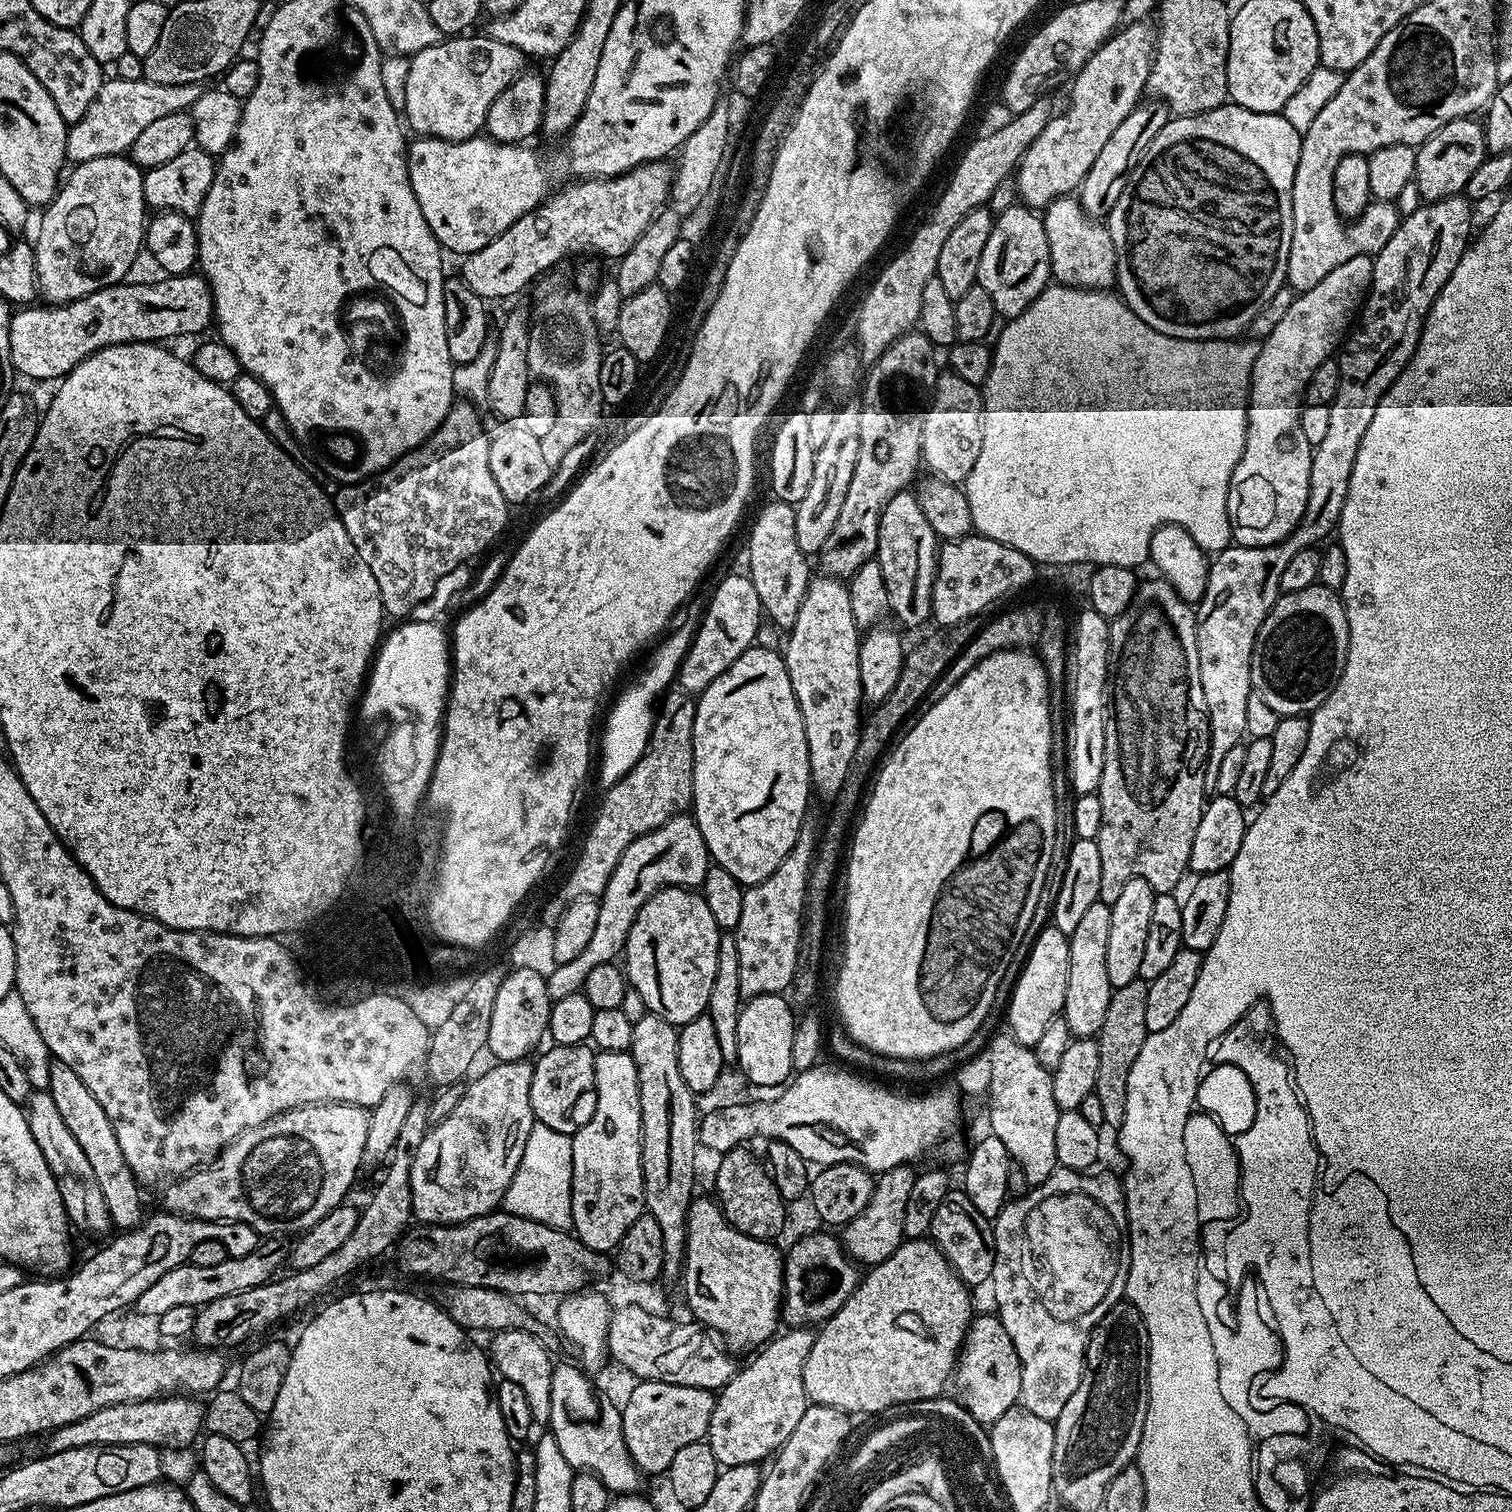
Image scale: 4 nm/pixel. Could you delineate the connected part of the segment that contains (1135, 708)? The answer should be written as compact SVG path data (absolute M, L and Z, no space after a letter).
M1155 578L1139 585L1131 604L1123 615L1111 621L1110 658L1108 667L1114 679L1110 684L1110 712L1114 723L1106 730L1106 762L1102 766L1102 782L1098 793L1102 802L1102 826L1098 830L1095 842L1098 855L1102 857L1102 882L1100 883L1100 901L1111 904L1122 894L1122 886L1130 882L1130 878L1142 878L1150 882L1153 892L1172 894L1177 890L1184 872L1189 871L1190 846L1194 842L1194 833L1198 830L1198 822L1202 822L1202 810L1206 803L1204 787L1204 762L1208 758L1208 711L1206 698L1202 694L1202 678L1198 662L1198 646L1196 645L1197 613L1179 596L1180 592L1172 588L1167 579Z

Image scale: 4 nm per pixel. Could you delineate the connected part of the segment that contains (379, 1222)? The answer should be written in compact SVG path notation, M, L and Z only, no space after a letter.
M414 1102L410 1106L410 1114L402 1130L398 1134L398 1142L394 1142L392 1154L387 1161L388 1173L380 1184L380 1189L368 1200L368 1205L360 1208L358 1226L354 1234L346 1238L340 1249L327 1255L316 1266L310 1266L304 1271L293 1271L292 1276L285 1280L277 1279L262 1286L254 1286L254 1290L246 1290L242 1294L226 1294L226 1298L218 1298L205 1314L197 1315L196 1324L192 1328L191 1339L201 1348L229 1350L235 1344L256 1336L267 1330L271 1324L279 1322L283 1316L304 1308L319 1292L327 1290L331 1284L344 1279L350 1272L364 1267L371 1260L384 1256L395 1249L398 1241L409 1231L413 1223L412 1191L410 1190L410 1170L414 1162L414 1154L418 1154L418 1146L422 1146L422 1138L426 1138L430 1127L428 1122L429 1105Z

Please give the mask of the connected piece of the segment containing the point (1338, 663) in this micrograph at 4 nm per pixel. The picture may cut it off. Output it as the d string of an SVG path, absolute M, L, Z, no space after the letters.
M1317 582L1306 590L1283 593L1256 635L1250 662L1252 690L1262 694L1279 716L1311 714L1334 690L1347 653L1348 619L1344 601L1333 589Z

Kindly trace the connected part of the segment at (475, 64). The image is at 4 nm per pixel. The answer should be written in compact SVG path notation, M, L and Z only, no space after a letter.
M487 34L472 35L441 39L440 43L426 46L426 50L411 57L402 116L407 127L416 131L417 137L469 140L483 129L494 98L498 98L498 94L525 71L523 52Z

